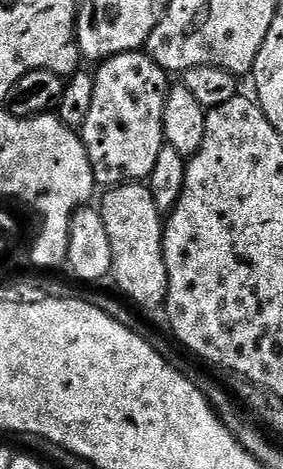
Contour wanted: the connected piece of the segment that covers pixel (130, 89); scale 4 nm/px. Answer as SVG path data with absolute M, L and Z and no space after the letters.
M144 51L109 57L96 69L91 111L79 136L91 159L97 184L112 187L144 182L155 171L159 151L165 144L163 111L171 88L170 78Z

